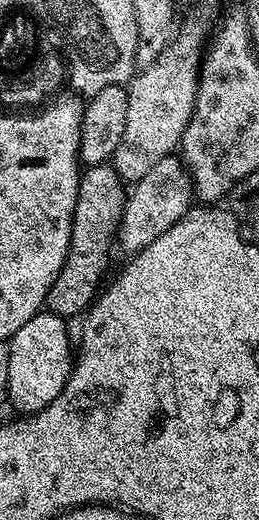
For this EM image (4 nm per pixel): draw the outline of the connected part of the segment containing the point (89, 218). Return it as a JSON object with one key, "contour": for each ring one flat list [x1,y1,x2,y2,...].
{"contour":[[113,164,91,165,79,176,78,198,74,208,66,264,60,267,60,275,56,275,54,286,46,293,44,302,49,312,63,319,71,319,78,312,81,314,89,310,92,301,91,298,86,298,86,293,95,292,94,283,106,265,106,252,110,249,110,241,112,245,115,240,127,196,127,186,114,170]]}

